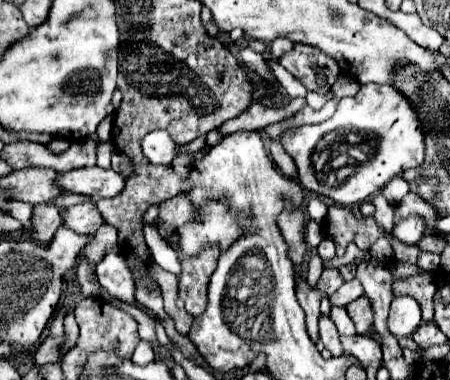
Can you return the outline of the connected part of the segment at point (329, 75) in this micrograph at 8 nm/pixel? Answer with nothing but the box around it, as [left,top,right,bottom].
[280,45,340,93]

